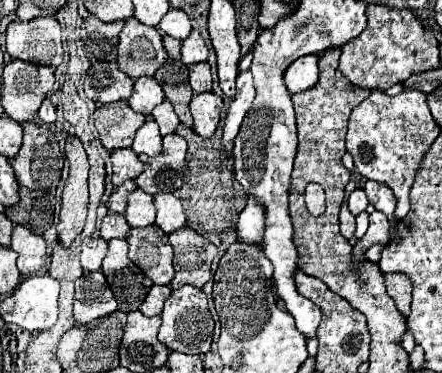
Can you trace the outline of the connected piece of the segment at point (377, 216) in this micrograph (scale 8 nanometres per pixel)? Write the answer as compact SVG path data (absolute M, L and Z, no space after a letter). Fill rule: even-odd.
M373 211L369 215L369 229L367 229L367 233L353 247L353 263L359 263L359 261L367 259L365 251L369 247L373 247L377 243L387 245L389 239L391 239L391 235L389 235L389 219L383 213Z

